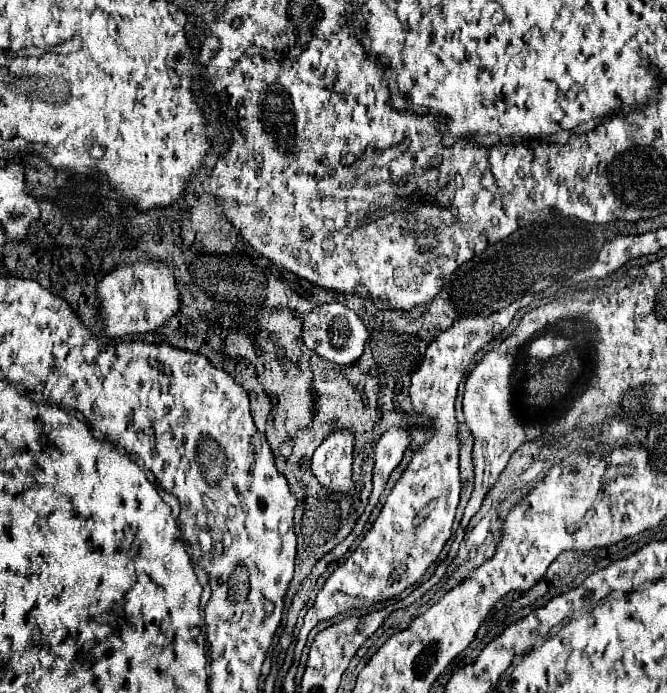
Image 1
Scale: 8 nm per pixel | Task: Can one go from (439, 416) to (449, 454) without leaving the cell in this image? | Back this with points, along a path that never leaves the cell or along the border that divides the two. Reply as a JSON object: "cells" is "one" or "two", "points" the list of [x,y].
{"cells":"one","points":[[446,435]]}

